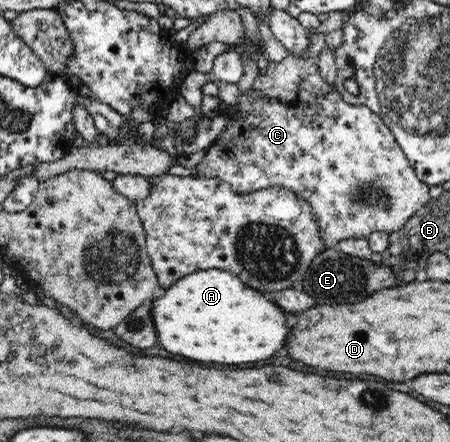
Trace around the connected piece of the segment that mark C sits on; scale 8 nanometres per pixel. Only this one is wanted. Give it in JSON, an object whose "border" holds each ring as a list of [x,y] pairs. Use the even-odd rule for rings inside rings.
{"border":[[[288,51],[286,57],[279,62],[267,60],[265,69],[258,68],[251,90],[247,94],[240,95],[236,105],[226,105],[225,109],[220,108],[219,115],[225,120],[229,120],[227,128],[222,130],[222,134],[218,134],[218,137],[214,138],[213,144],[206,149],[207,152],[203,160],[192,167],[194,169],[192,176],[219,178],[230,184],[237,193],[256,192],[268,187],[282,187],[296,193],[296,196],[302,197],[308,203],[308,206],[312,207],[313,218],[318,226],[318,231],[320,231],[322,245],[326,249],[336,249],[340,241],[360,237],[366,238],[370,233],[376,231],[384,231],[388,234],[396,232],[404,227],[404,224],[418,212],[417,210],[421,206],[428,204],[432,199],[428,194],[430,187],[416,176],[412,165],[397,144],[393,132],[370,108],[363,105],[348,104],[336,91],[334,84],[324,82],[317,58],[296,55]]]}

